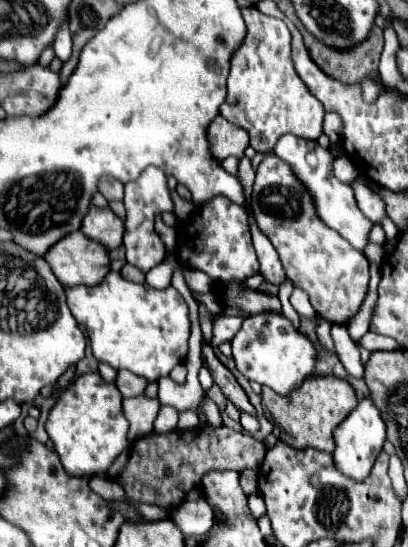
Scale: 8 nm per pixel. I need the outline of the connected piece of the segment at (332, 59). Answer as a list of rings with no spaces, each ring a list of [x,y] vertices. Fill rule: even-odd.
[[[378,26],[372,28],[370,38],[362,42],[358,50],[350,50],[346,54],[338,54],[338,50],[326,50],[326,46],[322,46],[322,42],[314,42],[306,30],[300,34],[314,64],[330,78],[344,84],[360,84],[364,78],[374,78],[374,74],[378,74],[378,62],[384,48],[382,30]]]

